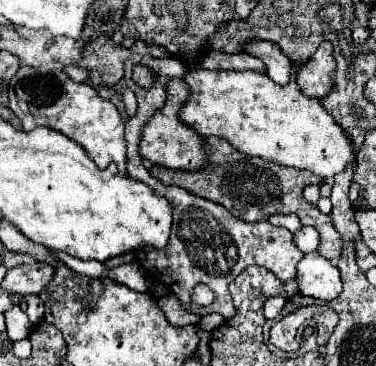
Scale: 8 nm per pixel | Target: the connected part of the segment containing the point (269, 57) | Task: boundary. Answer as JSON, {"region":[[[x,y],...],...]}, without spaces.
{"region":[[[249,40],[247,44],[243,44],[243,50],[249,52],[251,56],[259,58],[265,66],[267,66],[267,76],[285,86],[289,82],[289,72],[291,72],[291,62],[289,58],[281,52],[281,48],[273,42],[265,42],[265,40]]]}

